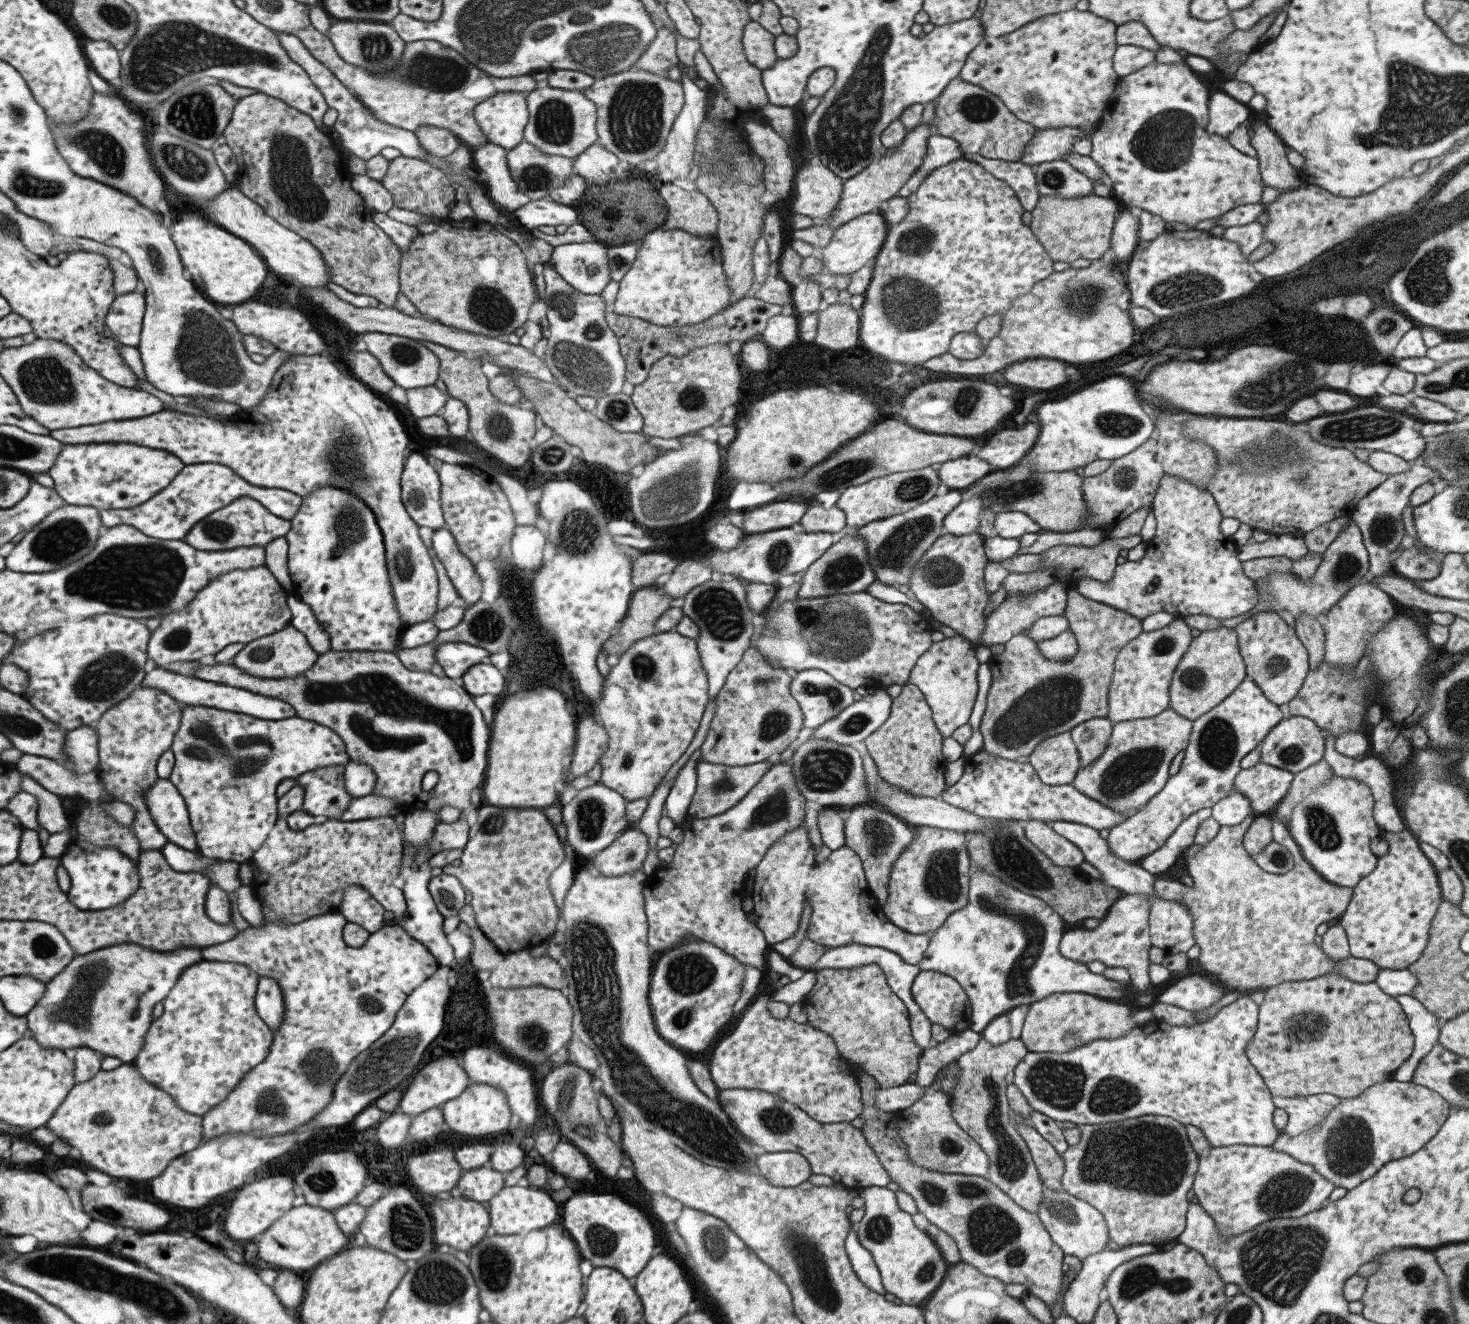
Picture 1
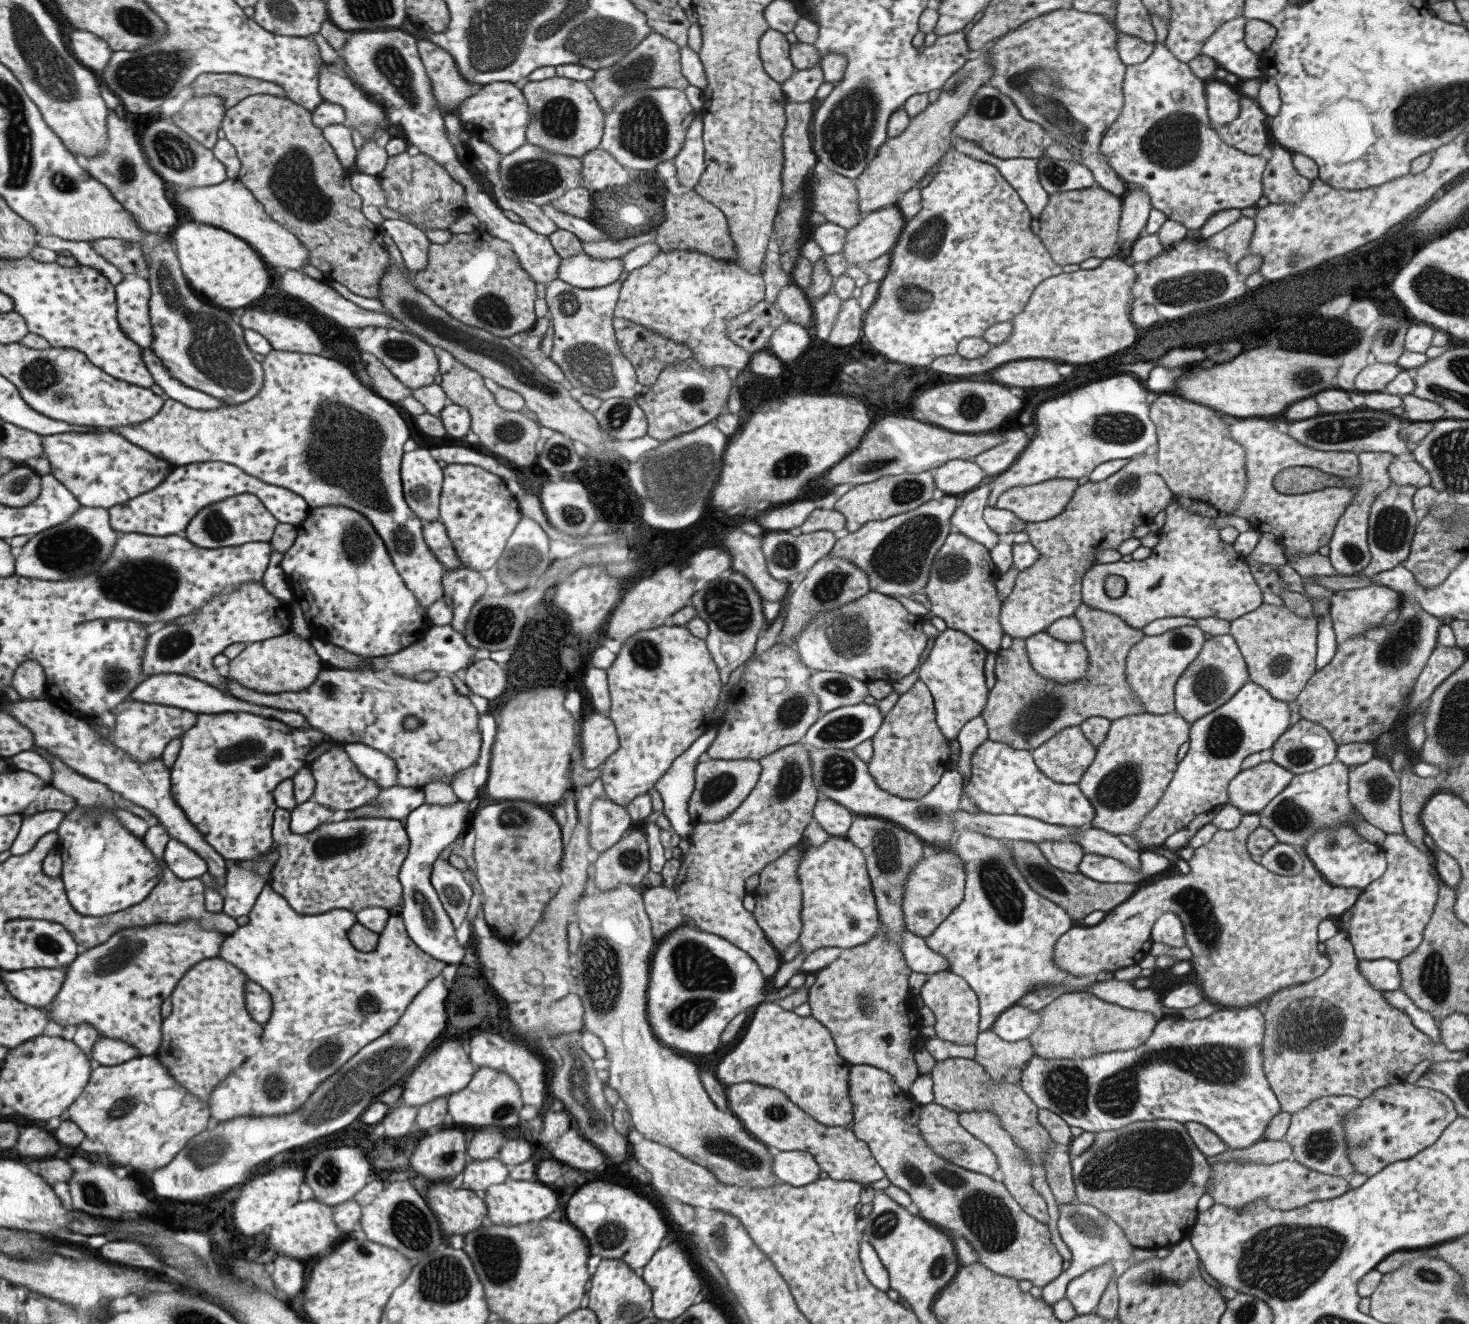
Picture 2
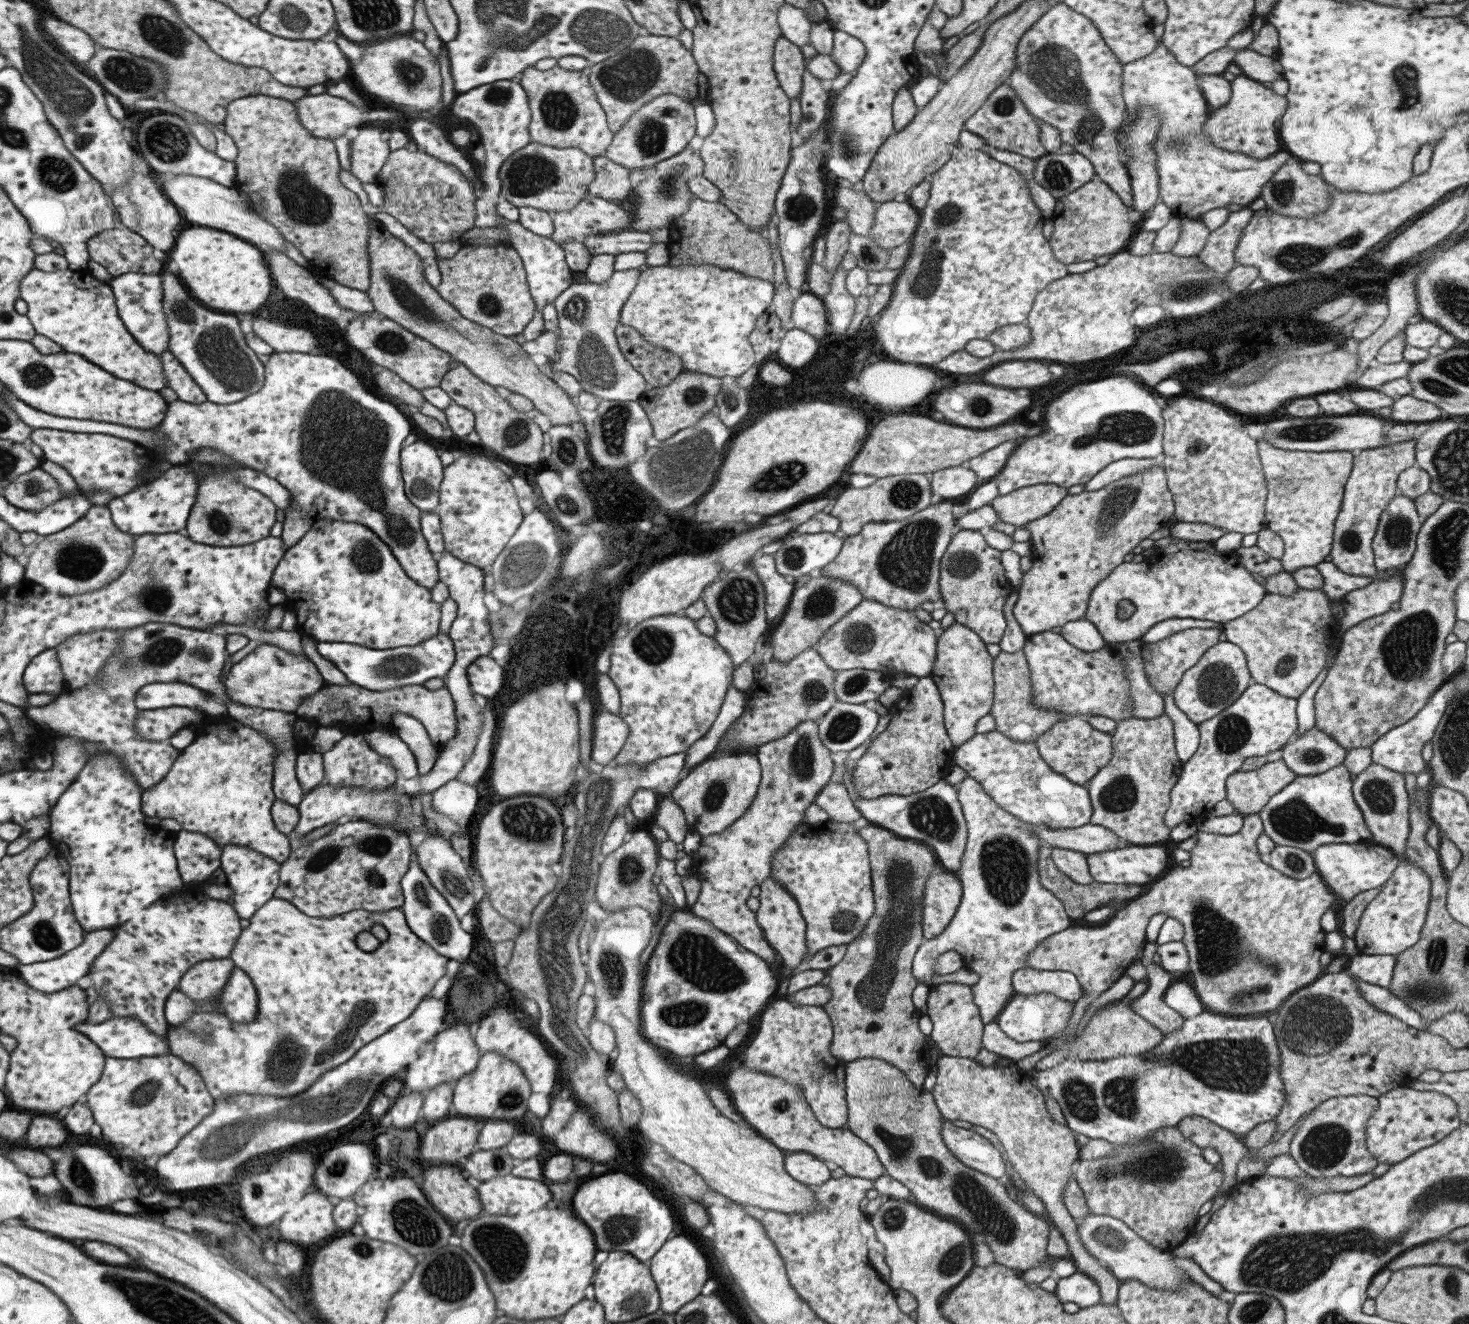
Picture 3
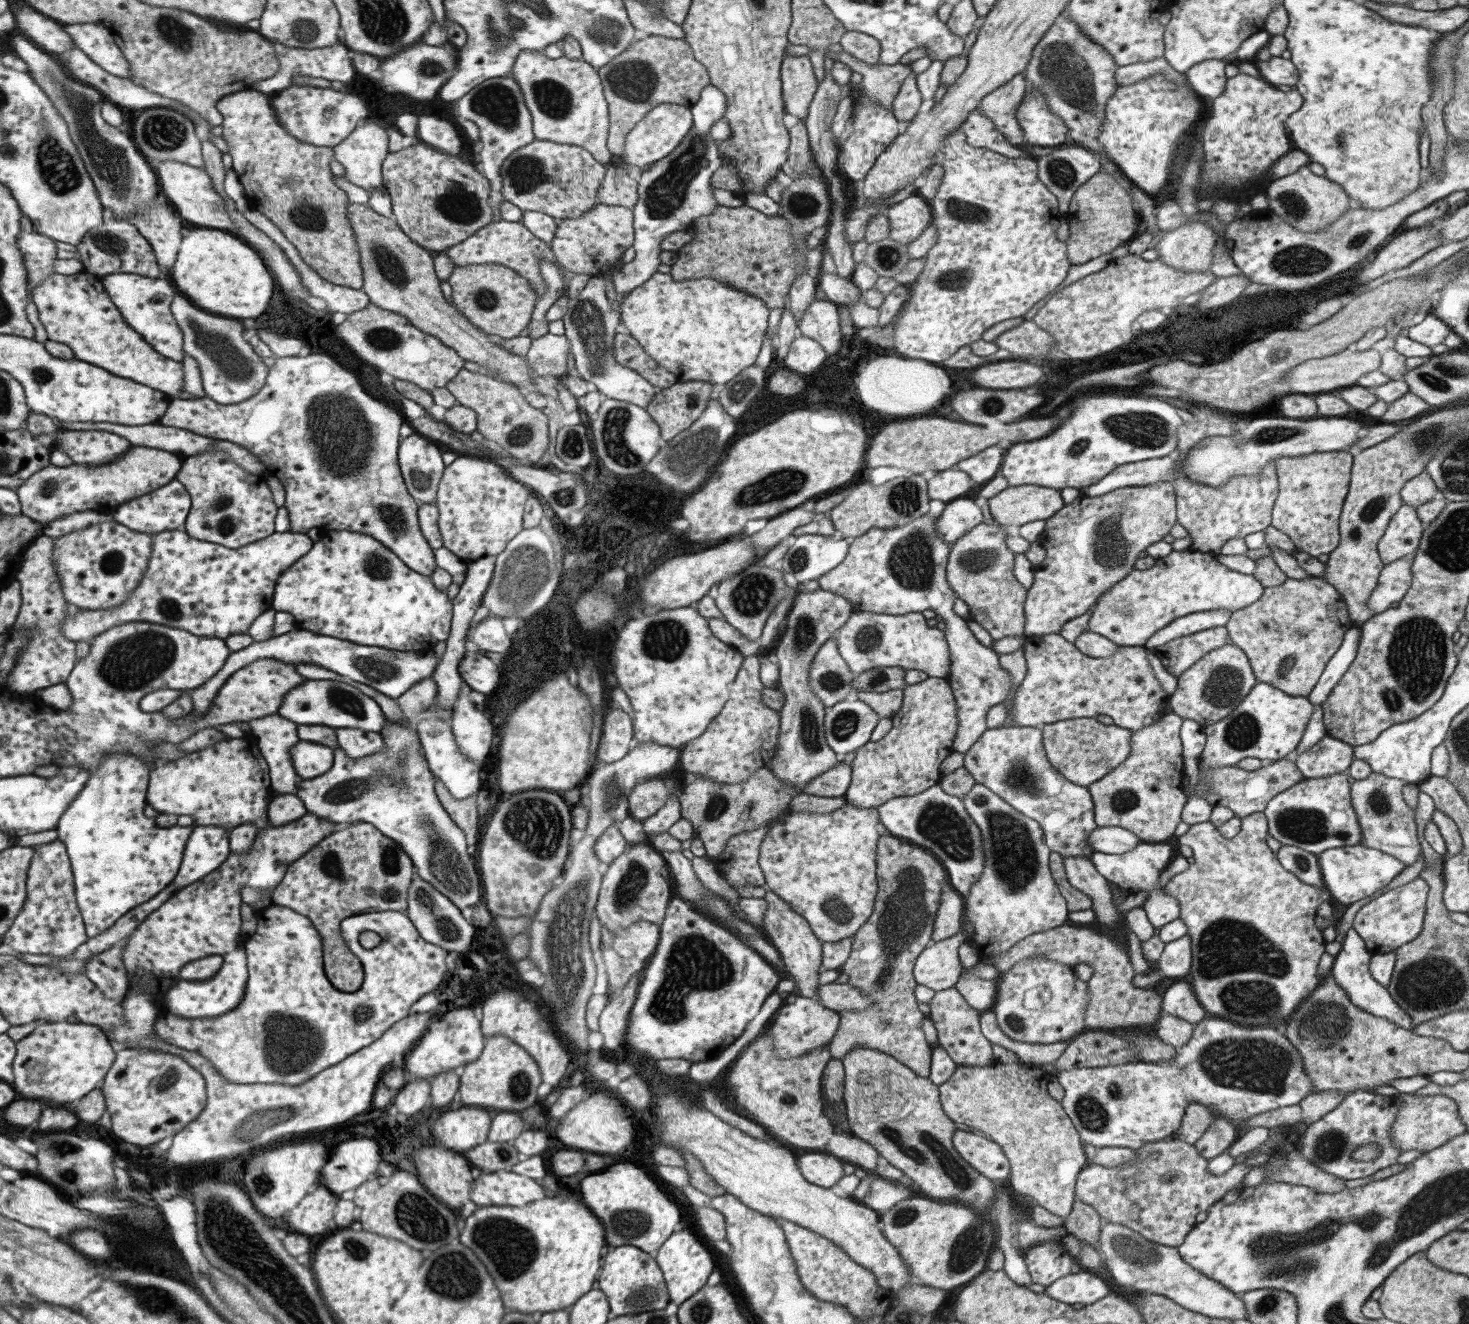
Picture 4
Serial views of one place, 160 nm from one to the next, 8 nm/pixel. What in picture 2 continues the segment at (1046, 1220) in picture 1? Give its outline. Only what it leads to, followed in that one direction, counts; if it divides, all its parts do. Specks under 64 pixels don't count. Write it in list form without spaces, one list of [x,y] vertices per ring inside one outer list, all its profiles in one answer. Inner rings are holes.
[[[1077,1201],[1069,1204],[1058,1204],[1057,1207],[1057,1232],[1059,1232],[1062,1242],[1067,1246],[1071,1258],[1070,1265],[1065,1271],[1061,1271],[1051,1282],[1040,1288],[1040,1297],[1049,1306],[1064,1298],[1067,1283],[1072,1278],[1104,1262],[1125,1261],[1132,1258],[1132,1245],[1127,1242],[1125,1233],[1106,1214],[1097,1210],[1097,1207],[1081,1204]]]

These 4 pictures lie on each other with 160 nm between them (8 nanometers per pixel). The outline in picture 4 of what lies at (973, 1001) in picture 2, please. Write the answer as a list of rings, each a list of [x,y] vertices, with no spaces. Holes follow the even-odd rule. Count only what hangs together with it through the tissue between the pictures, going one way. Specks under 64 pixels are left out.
[[[954,987],[933,993],[927,1003],[930,1010],[928,1018],[937,1030],[940,1048],[956,1065],[987,1066],[995,1061],[993,1046],[983,1038],[980,1032],[979,1011],[969,1007]]]

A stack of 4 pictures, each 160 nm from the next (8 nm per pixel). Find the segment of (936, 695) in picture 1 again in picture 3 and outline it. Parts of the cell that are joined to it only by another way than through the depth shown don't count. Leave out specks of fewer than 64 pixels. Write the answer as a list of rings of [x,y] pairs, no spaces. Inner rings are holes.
[[[953,622],[936,638],[936,657],[930,672],[943,703],[943,724],[955,747],[963,744],[974,735],[976,722],[988,714],[993,702],[994,682],[992,677],[992,656],[986,651],[986,644],[969,628]]]

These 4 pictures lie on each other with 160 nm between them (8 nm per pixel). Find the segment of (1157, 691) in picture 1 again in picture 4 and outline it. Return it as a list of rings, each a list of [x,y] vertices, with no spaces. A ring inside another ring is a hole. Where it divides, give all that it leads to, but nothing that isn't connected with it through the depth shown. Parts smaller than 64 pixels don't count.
[[[1223,626],[1212,627],[1191,635],[1177,637],[1152,651],[1165,670],[1176,678],[1204,654],[1229,642]]]

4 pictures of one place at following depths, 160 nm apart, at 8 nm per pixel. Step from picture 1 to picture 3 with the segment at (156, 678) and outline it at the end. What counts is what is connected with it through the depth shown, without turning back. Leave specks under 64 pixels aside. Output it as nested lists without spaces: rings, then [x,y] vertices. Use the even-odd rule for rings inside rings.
[[[156,682],[147,685],[138,692],[136,705],[141,711],[172,706],[189,708],[199,706],[205,712],[209,712],[207,714],[209,718],[229,715],[229,710],[227,710],[229,706],[211,700],[207,692],[185,682]]]

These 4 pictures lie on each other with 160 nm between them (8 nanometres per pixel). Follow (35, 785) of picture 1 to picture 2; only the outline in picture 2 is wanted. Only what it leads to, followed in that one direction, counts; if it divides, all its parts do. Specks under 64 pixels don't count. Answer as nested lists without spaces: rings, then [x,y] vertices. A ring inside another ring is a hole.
[[[55,808],[23,817],[17,840],[13,840],[13,846],[9,848],[10,854],[21,856],[30,851],[40,838],[58,830],[65,815],[65,812]]]

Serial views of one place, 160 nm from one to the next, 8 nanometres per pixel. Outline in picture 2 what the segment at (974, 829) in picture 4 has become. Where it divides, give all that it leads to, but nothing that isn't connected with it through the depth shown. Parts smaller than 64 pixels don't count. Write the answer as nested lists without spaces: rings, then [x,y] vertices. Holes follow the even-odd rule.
[[[818,748],[808,751],[811,761],[813,784],[819,794],[834,800],[850,810],[854,816],[878,817],[889,820],[903,830],[918,837],[925,844],[949,849],[954,826],[950,816],[958,809],[962,790],[962,778],[957,770],[949,769],[940,776],[937,784],[921,798],[911,800],[893,796],[879,790],[869,776],[868,769],[852,750]]]

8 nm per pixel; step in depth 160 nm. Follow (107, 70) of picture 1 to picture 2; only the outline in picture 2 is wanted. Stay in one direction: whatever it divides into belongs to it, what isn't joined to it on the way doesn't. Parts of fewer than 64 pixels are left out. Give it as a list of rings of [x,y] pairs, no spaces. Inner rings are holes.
[[[75,29],[70,33],[71,50],[93,72],[105,72],[113,50],[107,41],[91,32]]]

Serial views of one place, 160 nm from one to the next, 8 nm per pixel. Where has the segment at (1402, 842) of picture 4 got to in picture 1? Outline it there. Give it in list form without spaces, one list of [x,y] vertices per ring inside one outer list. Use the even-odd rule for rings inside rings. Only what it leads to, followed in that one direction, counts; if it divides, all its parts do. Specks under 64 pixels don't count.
[[[1325,733],[1325,742],[1323,742],[1323,757],[1325,764],[1329,764],[1335,776],[1342,776],[1343,778],[1352,778],[1365,784],[1373,797],[1372,817],[1381,832],[1401,832],[1405,826],[1404,822],[1398,812],[1395,804],[1395,788],[1393,787],[1393,780],[1389,769],[1383,766],[1383,763],[1375,758],[1365,758],[1361,761],[1354,760],[1339,754],[1334,749],[1334,741],[1336,739],[1332,734]]]

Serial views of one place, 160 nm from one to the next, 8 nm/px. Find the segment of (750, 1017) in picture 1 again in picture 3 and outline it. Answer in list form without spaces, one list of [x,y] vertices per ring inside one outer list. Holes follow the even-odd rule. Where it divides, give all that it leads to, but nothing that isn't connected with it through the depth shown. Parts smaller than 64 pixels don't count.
[[[827,819],[821,824],[798,824],[785,842],[772,854],[770,877],[776,880],[798,904],[800,915],[805,921],[806,956],[799,967],[791,971],[805,970],[807,960],[818,950],[854,943],[854,938],[861,934],[867,919],[873,914],[874,900],[872,880],[866,842],[858,833],[862,822],[835,822]],[[774,997],[759,1013],[757,1030],[736,1060],[740,1067],[764,1072],[797,1085],[817,1122],[831,1129],[844,1128],[845,1062],[830,1053],[831,1038],[831,1022],[821,1007],[792,1006],[785,997]]]

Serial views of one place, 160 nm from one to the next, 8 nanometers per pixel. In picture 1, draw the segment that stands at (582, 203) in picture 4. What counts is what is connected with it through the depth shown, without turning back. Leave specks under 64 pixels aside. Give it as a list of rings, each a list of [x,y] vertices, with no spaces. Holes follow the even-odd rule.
[[[522,141],[511,150],[506,151],[506,165],[510,177],[518,186],[518,190],[530,200],[539,200],[550,194],[552,190],[561,188],[572,172],[572,159],[557,155],[548,155]]]

